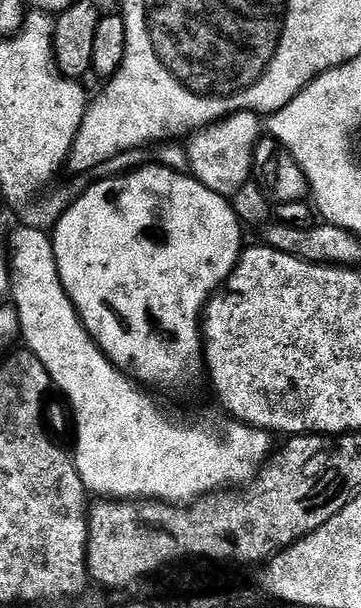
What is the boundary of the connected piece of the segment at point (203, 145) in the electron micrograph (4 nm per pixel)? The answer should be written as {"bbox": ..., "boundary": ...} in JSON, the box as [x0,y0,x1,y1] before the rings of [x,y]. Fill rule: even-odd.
{"bbox":[188,110,263,195],"boundary":[[[240,110],[238,114],[230,114],[227,120],[206,126],[204,130],[198,130],[188,139],[189,142],[189,167],[188,173],[203,183],[208,190],[214,190],[217,194],[233,195],[250,181],[253,169],[253,149],[258,144],[263,134],[263,122],[252,110]],[[230,158],[233,167],[229,170],[229,179],[221,182],[225,174],[225,161]]]}

